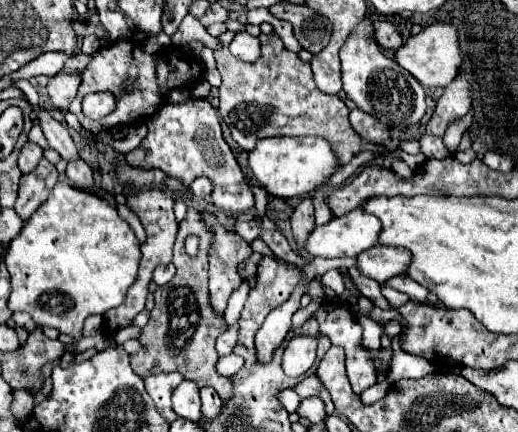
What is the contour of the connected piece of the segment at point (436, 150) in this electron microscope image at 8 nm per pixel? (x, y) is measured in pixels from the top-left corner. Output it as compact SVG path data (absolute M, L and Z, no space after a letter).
M425 133L419 140L419 143L423 154L428 159L442 160L453 155L453 153L445 147L442 137L432 136Z

